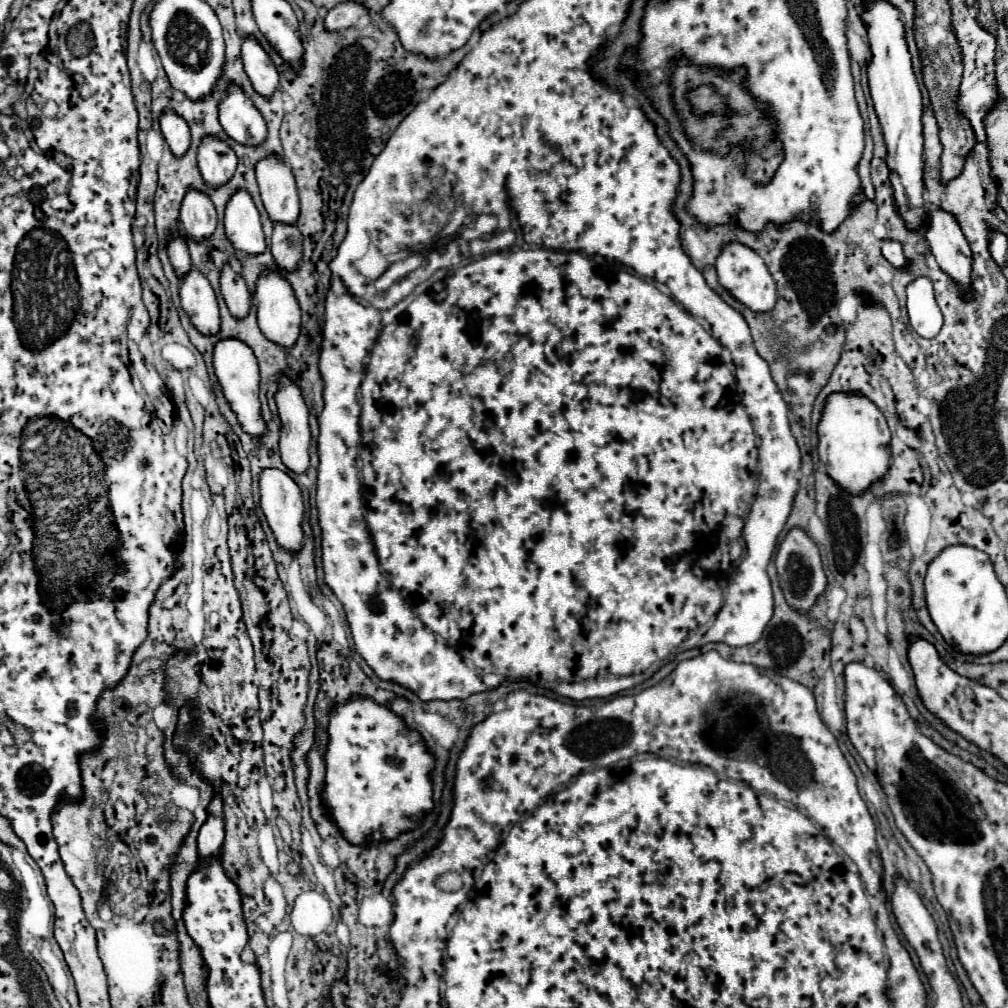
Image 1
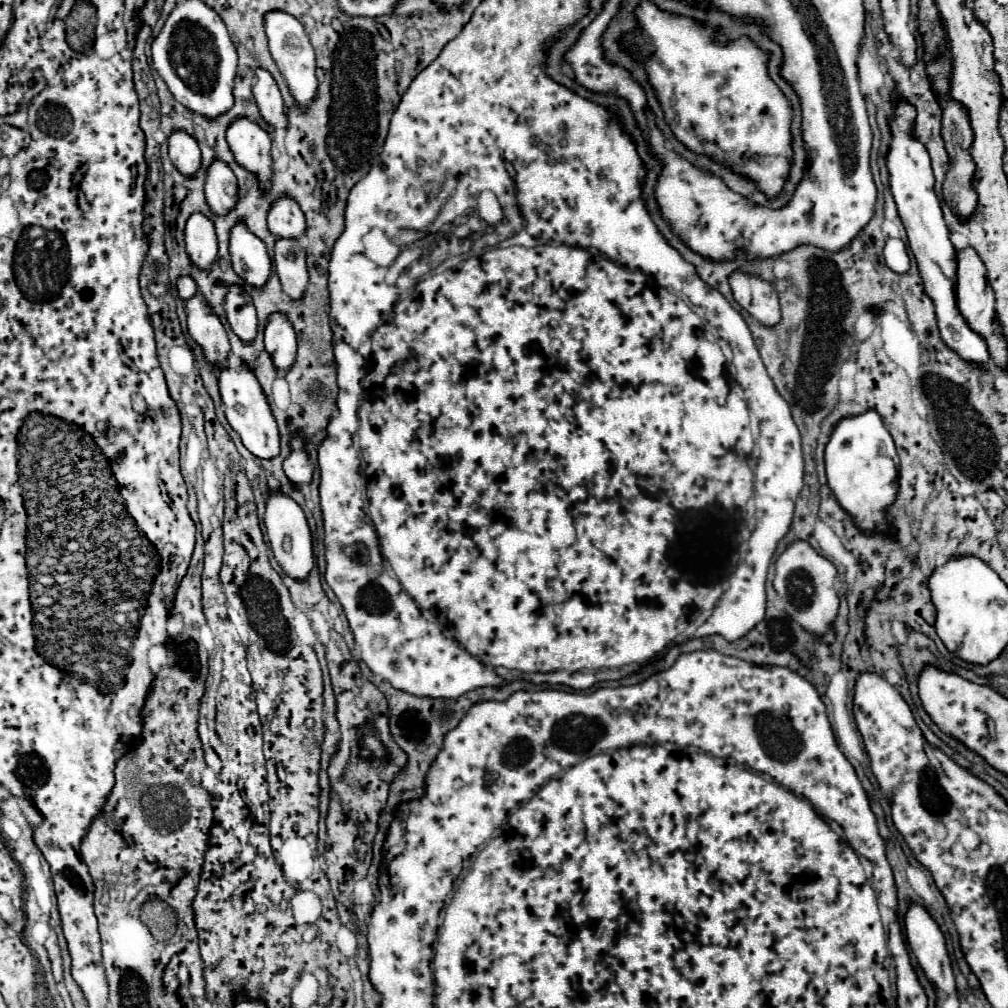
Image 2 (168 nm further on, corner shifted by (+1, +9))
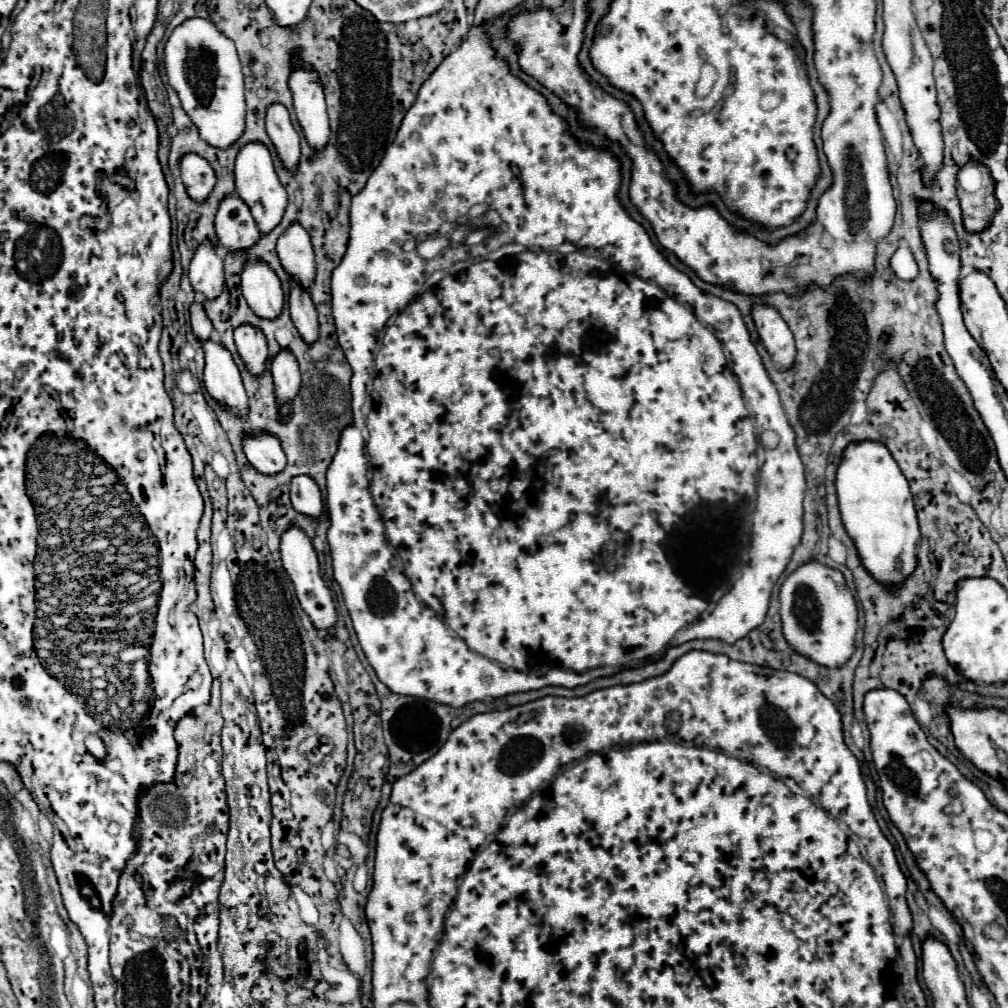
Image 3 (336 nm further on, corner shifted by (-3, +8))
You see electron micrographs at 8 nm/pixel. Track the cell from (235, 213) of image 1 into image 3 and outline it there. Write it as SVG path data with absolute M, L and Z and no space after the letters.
M255 262L243 268L241 290L249 304L249 308L265 320L275 320L285 304L285 296L281 290L281 282L275 272L263 264Z

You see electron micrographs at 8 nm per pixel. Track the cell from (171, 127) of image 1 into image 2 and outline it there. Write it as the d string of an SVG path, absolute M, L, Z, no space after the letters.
M181 129L173 131L169 137L169 157L183 175L193 175L201 167L201 151L197 141Z

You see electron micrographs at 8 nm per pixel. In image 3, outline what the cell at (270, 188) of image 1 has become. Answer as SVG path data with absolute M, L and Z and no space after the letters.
M299 224L289 226L289 230L279 238L277 256L289 278L297 280L303 290L309 290L315 280L315 260L311 238Z

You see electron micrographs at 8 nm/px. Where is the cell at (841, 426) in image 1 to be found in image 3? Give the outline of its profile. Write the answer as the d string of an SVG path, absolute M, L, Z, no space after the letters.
M853 442L843 454L835 486L843 526L865 570L883 586L903 584L917 568L917 542L921 532L909 482L889 450L881 442Z

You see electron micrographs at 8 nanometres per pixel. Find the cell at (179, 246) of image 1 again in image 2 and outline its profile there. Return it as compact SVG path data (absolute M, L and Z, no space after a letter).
M181 275L177 279L177 293L181 299L187 299L187 297L193 297L197 293L197 283L189 277L189 275Z

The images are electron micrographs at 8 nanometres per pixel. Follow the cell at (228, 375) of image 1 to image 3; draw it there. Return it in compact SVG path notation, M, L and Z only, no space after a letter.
M261 434L259 438L247 436L243 450L251 466L265 476L275 476L283 472L287 464L287 458L279 446L279 440L271 434Z

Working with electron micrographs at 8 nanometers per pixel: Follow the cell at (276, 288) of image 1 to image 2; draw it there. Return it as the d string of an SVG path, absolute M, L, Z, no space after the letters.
M271 313L265 325L265 351L277 369L289 369L297 353L297 335L285 313Z

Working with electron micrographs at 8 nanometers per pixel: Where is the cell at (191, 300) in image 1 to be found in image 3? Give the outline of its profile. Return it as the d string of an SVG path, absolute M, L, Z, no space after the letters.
M203 342L205 350L205 388L213 400L223 404L227 410L237 412L237 416L245 418L247 414L247 394L243 382L239 378L239 370L229 354L217 342Z

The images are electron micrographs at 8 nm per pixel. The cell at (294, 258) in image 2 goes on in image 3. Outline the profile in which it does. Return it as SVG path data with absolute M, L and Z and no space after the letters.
M291 282L291 296L289 296L289 310L291 320L303 338L305 344L313 344L319 338L319 322L317 310L307 290L303 290L297 282Z

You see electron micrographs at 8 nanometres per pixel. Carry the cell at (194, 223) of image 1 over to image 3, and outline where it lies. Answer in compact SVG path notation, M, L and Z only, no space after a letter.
M205 242L197 248L191 266L189 266L189 282L195 292L203 294L205 300L215 300L223 286L223 258L211 242Z

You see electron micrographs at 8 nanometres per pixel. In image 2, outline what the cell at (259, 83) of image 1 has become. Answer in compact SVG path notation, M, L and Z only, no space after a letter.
M263 67L255 69L253 95L255 95L255 101L259 105L259 111L261 111L263 119L269 125L273 125L273 127L287 127L285 105L283 105L281 93L277 89L277 83L275 83L273 75L267 69L263 69Z

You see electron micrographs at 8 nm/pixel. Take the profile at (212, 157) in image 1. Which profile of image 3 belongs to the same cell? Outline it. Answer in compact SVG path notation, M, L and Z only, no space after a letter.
M235 194L227 196L219 204L215 230L219 244L227 252L249 250L261 236L255 226L255 220L251 218L251 212L247 210L247 206L243 206L243 200Z

